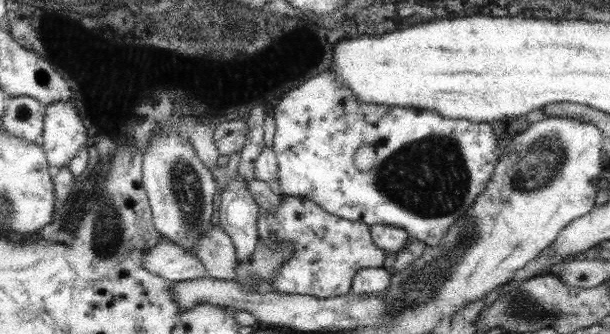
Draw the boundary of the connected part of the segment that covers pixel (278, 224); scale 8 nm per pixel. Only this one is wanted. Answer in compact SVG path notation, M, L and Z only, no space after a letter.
M282 194L281 205L276 210L261 210L259 212L259 238L266 242L290 242L294 248L293 254L285 260L284 266L273 278L272 290L292 294L316 296L327 299L344 296L351 292L355 275L363 268L380 268L383 266L385 252L375 244L371 237L371 225L360 221L344 220L343 217L329 213L315 201L298 196Z

